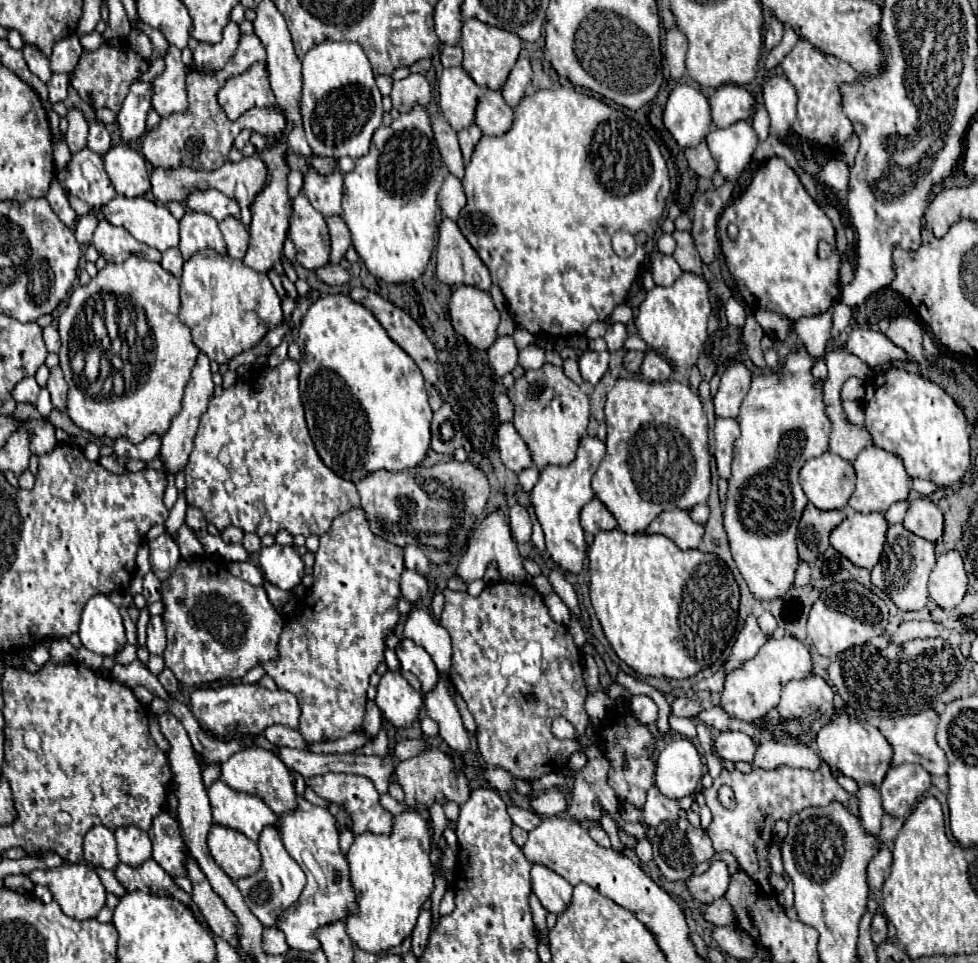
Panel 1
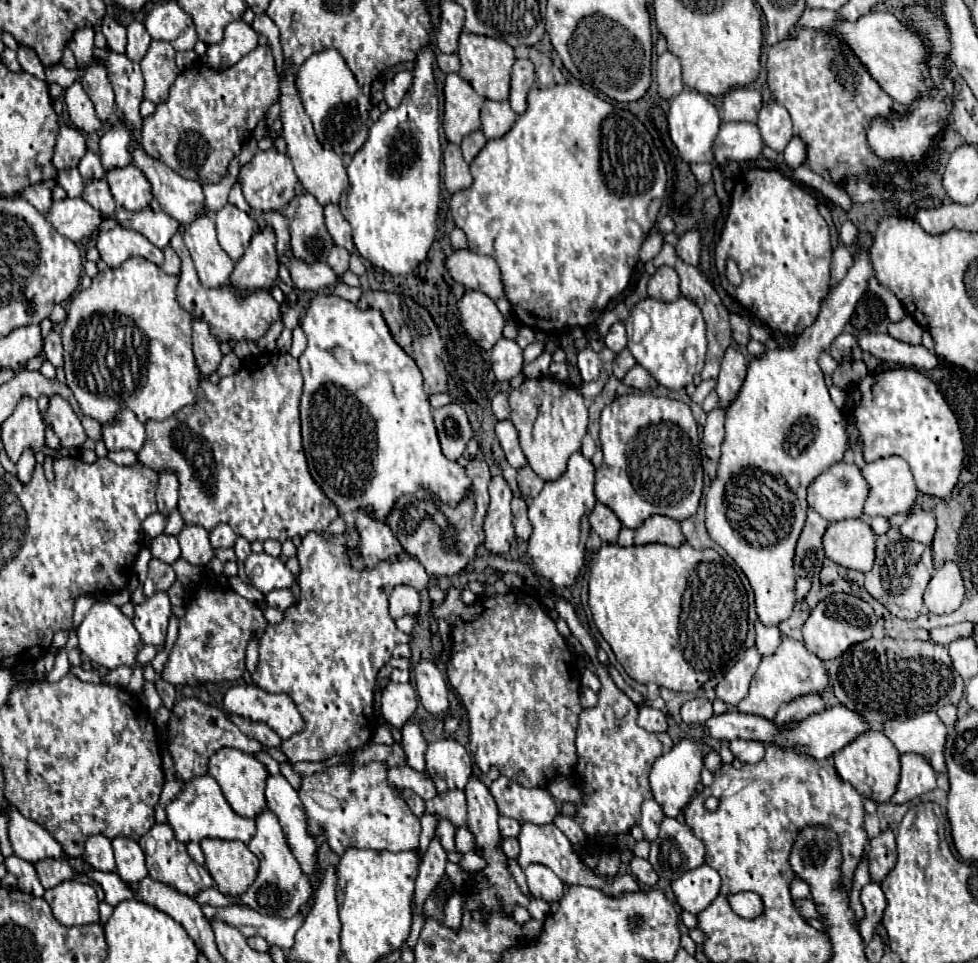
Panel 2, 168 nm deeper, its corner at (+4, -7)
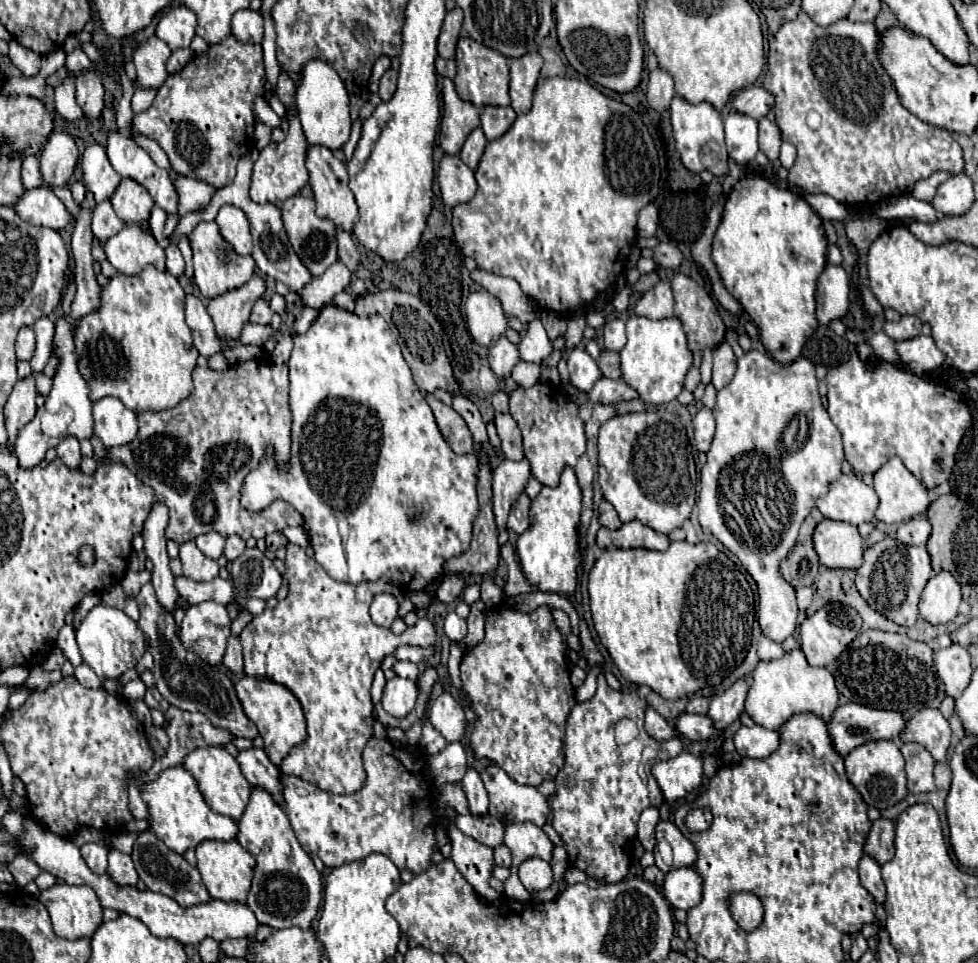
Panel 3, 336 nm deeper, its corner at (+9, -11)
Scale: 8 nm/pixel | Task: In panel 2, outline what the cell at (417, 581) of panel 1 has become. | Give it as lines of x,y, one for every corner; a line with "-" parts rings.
406,585
396,587
388,601
390,601
390,617
392,619
404,617
404,615
412,615
414,617
418,613
418,609
420,609
418,591
414,591
412,587
406,587

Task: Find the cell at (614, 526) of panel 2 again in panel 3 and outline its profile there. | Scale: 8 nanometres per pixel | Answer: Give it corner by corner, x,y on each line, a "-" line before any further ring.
601,501
601,507
599,507
599,523
601,523
601,527
607,527
607,529
621,527
621,521
617,517
617,511
613,509
613,505
609,501

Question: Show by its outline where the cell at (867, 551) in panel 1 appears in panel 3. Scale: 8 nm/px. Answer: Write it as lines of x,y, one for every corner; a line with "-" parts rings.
823,519
815,533
813,545
819,561
831,569
857,569
863,559
863,539
855,525

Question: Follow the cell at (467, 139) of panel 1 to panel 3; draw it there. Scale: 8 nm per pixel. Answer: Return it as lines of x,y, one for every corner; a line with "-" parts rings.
475,129
475,131
467,137
467,141
465,141
465,145
463,145
461,153
459,153
459,159
461,159
469,169
475,169
477,163
479,163
479,159
481,159
481,155
483,155
485,145
487,145
487,139
485,139
483,131
481,131
481,129

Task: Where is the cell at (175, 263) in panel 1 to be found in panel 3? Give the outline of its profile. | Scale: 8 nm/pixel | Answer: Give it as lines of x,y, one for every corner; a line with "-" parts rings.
171,243
171,245
165,249
165,257
167,257
167,271
169,271
171,275
175,275
175,277
183,275
185,263
183,263
183,257
181,257
179,247

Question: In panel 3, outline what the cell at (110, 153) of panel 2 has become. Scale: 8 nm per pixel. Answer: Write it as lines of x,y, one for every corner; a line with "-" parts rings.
93,143
83,153
83,183
95,195
95,203
101,203
113,195
117,189
121,175
113,171
109,157
105,155
105,147
101,143

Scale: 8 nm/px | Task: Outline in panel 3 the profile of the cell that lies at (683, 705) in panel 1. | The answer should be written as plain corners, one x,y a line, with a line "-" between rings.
701,695
693,697
687,703
687,707
685,707
687,713
699,713
699,715
707,715
707,709
709,709
709,699
707,697
701,697

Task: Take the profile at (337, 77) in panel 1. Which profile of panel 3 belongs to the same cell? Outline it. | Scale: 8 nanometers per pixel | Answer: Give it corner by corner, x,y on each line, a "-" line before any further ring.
311,59
309,63
305,63
305,67
299,71
299,79
295,81
295,105
297,105
301,125
303,125
303,133
311,145
325,145
331,151
335,151
335,149
341,149
349,141
349,131
351,131
349,93
341,77
337,75
337,71
333,71
333,67
329,67
329,63
321,59

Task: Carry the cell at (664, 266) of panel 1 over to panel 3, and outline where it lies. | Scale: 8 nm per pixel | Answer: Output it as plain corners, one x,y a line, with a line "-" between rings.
661,279
655,287
645,291
635,305
635,313
649,319
667,319
673,317
673,293
671,281

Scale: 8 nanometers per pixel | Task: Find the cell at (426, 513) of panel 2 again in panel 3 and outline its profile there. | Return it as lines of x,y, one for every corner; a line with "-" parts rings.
481,463
477,471
477,495
481,511
473,523
473,539
465,553
445,561
443,571
449,573
469,573
469,575
493,575
499,561
497,527
493,519
491,501
491,469

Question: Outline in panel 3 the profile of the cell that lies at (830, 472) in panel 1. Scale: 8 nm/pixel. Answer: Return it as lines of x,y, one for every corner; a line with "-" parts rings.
855,473
841,475
829,485
829,491
815,501
823,517
833,521
847,521
859,525
865,521
875,521
875,509
879,505
873,487
865,485

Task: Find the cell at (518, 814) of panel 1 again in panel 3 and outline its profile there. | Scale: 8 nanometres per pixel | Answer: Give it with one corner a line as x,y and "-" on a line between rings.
459,815
455,819
455,825
471,839
475,839
481,845
487,847
497,847
503,843
505,837
505,825
491,815
483,815
483,817
473,817
469,815

